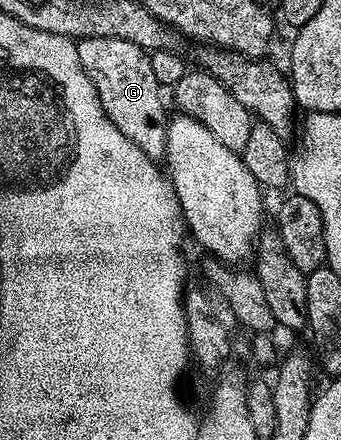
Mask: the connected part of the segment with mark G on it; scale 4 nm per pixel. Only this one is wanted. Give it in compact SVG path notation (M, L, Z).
M81 38L78 39L77 49L83 71L91 77L109 120L113 120L119 131L141 148L144 155L152 160L160 159L166 153L169 114L163 111L163 102L159 99L161 87L157 76L153 76L148 51L120 38Z

